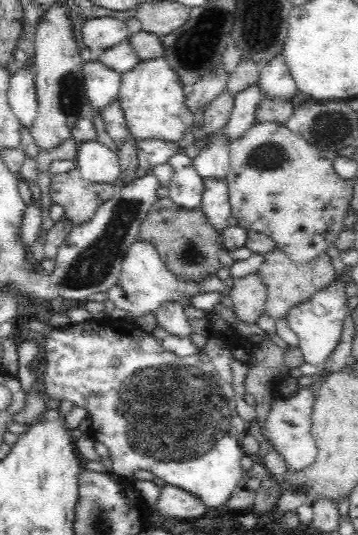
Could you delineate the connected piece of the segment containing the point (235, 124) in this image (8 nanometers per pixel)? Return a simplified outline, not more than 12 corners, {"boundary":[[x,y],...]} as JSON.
{"boundary":[[259,77],[235,95],[230,121],[220,130],[238,140],[256,122],[263,97]]}

